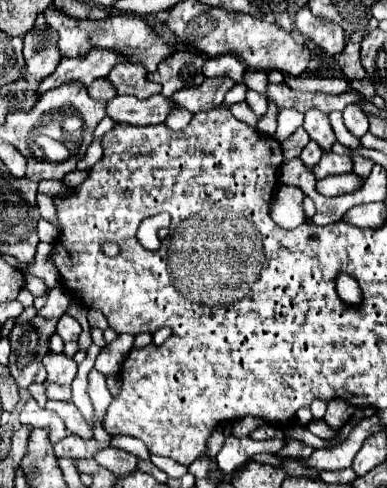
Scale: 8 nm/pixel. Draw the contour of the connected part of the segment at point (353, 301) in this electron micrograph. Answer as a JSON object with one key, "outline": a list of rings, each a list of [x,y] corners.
{"outline":[[[340,271],[340,273],[336,275],[336,291],[338,291],[340,299],[342,299],[344,303],[348,303],[348,305],[358,305],[360,299],[362,299],[358,281],[356,281],[352,275],[344,273],[344,271]]]}

